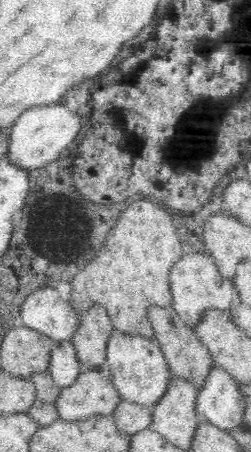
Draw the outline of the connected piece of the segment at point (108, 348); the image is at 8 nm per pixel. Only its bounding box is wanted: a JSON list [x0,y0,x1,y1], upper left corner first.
[105,330,170,408]

